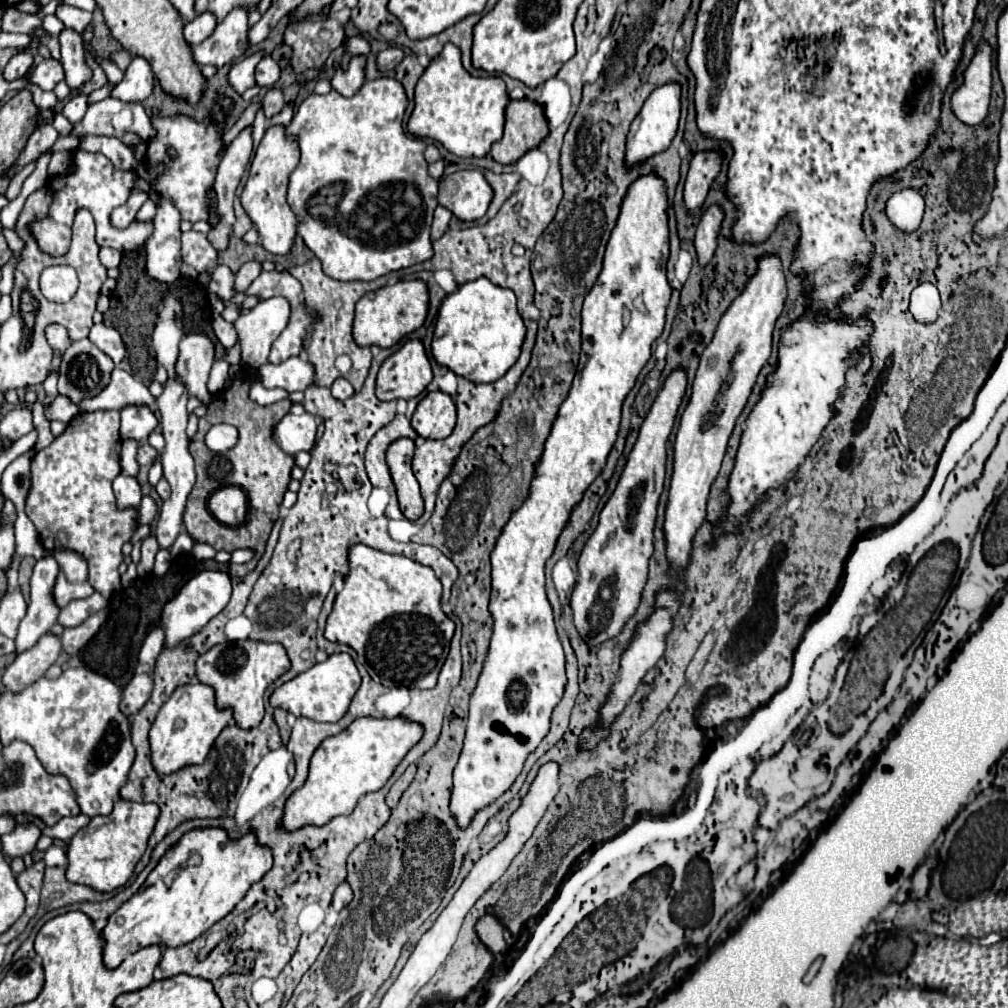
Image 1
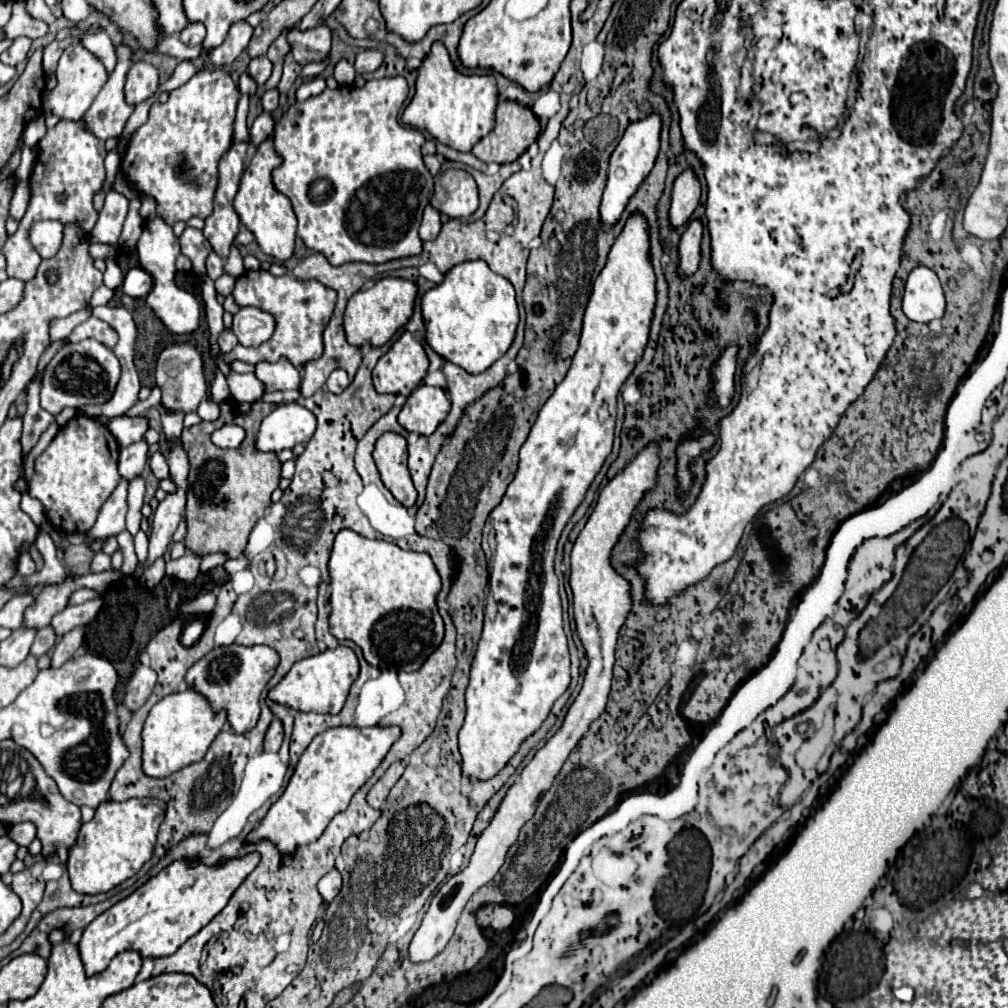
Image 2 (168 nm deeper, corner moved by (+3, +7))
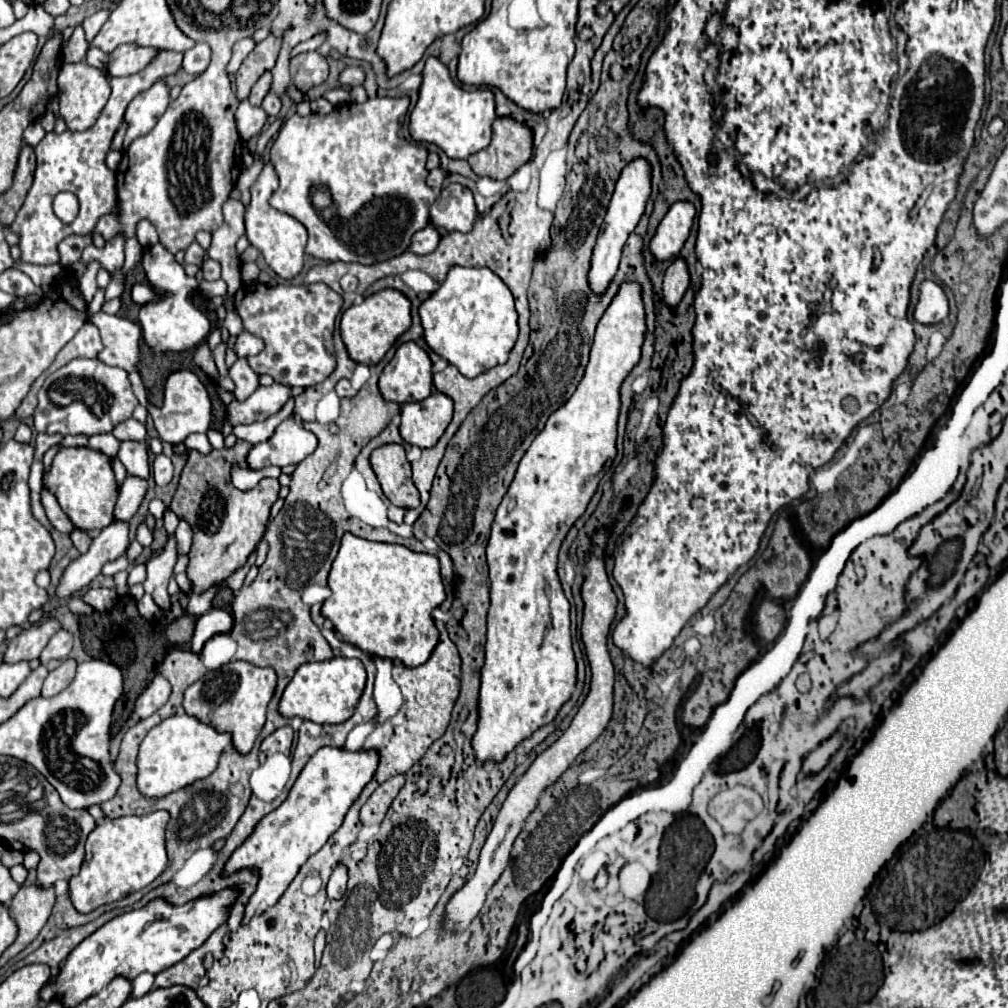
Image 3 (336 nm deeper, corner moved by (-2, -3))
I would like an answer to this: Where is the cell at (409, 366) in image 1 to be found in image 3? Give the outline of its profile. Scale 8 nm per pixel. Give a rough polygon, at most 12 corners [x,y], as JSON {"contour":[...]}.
{"contour":[[401,344],[379,376],[383,398],[421,402],[431,394],[429,354]]}

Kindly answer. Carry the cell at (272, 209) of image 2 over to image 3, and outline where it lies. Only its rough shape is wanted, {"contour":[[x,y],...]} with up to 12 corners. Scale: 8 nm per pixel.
{"contour":[[267,162],[251,186],[245,236],[285,280],[303,268],[307,230],[275,210]]}

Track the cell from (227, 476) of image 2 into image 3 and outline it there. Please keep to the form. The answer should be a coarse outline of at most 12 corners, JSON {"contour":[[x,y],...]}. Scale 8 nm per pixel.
{"contour":[[253,444],[189,450],[169,508],[193,528],[193,592],[225,582],[265,534],[279,480],[247,492]]}

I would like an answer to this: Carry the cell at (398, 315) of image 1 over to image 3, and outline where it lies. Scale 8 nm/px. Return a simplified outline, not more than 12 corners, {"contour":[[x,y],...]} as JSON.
{"contour":[[381,290],[341,316],[349,356],[377,364],[411,328],[411,302]]}

